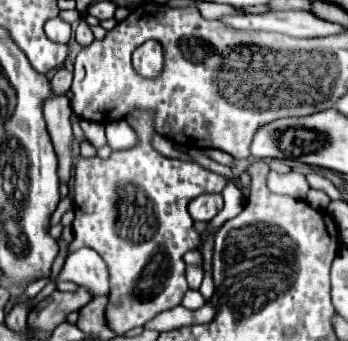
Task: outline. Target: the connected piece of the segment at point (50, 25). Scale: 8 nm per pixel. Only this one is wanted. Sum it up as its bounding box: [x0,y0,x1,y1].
[44,17,72,43]

